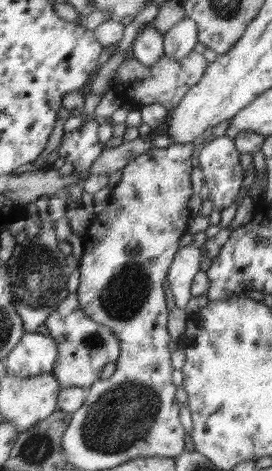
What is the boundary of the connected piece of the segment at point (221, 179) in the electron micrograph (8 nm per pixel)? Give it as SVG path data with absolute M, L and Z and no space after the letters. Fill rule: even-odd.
M216 136L200 151L198 163L204 184L210 190L209 197L216 216L224 208L238 202L245 170L239 163L240 152L228 136Z

